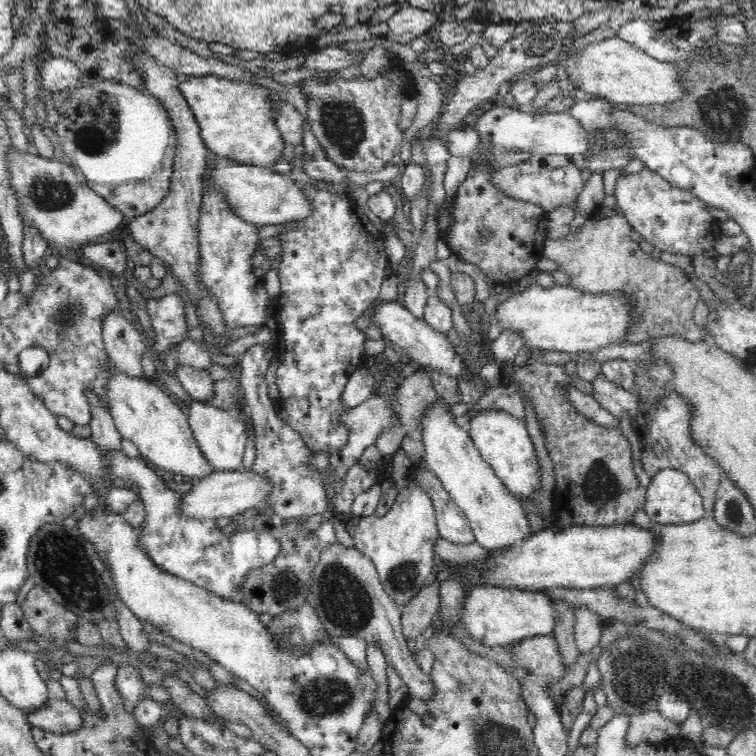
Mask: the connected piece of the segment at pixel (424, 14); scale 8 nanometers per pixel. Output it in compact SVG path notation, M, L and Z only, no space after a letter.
M410 5L402 8L389 20L389 32L386 38L400 44L410 43L416 36L426 36L427 32L438 25L438 16Z

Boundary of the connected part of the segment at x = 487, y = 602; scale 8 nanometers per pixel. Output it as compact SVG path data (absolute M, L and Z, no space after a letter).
M477 585L469 591L468 600L464 602L464 612L460 617L466 635L488 646L553 634L557 626L556 607L543 592L484 585Z

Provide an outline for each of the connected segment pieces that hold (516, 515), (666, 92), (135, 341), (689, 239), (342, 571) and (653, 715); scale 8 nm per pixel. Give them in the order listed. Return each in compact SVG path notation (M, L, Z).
M439 396L436 399L440 405L435 405L432 409L426 408L425 418L421 421L419 428L420 438L425 448L423 460L427 467L434 472L450 497L463 510L474 533L475 541L480 546L488 550L508 550L514 546L522 546L522 542L532 536L532 526L530 526L530 520L527 516L528 511L524 510L518 498L508 491L506 486L496 477L494 469L483 459L469 432L464 431L454 423L451 406L449 406L449 413L447 411L448 403Z
M618 36L592 42L582 52L571 55L564 53L562 58L566 73L572 77L572 84L576 88L600 95L613 103L625 106L672 104L682 100L686 94L686 89L680 85L680 69L674 63L655 59Z
M120 309L104 316L102 336L105 350L114 367L128 377L149 380L142 370L142 358L146 346L140 332L122 315Z
M648 168L618 177L613 194L617 200L617 210L624 212L624 217L628 219L628 223L632 225L634 231L641 234L644 240L650 242L654 246L654 250L684 254L693 260L696 255L714 249L716 240L723 235L718 221L708 213L709 206L705 202L702 202L693 192L673 187L660 174Z
M338 542L324 547L320 560L312 570L309 603L315 608L328 635L356 636L375 642L382 649L385 661L392 666L406 683L409 695L428 702L436 687L430 677L416 662L415 655L408 649L401 627L402 608L386 594L375 564L356 547L344 547Z
M654 704L648 707L646 711L629 717L629 721L626 744L632 744L632 746L644 741L661 743L676 739L679 733L678 723L666 719Z

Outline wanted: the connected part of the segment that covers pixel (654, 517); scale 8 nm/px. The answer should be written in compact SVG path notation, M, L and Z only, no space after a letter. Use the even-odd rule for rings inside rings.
M676 469L659 470L645 492L645 512L653 524L690 524L705 518L703 496L689 477Z

